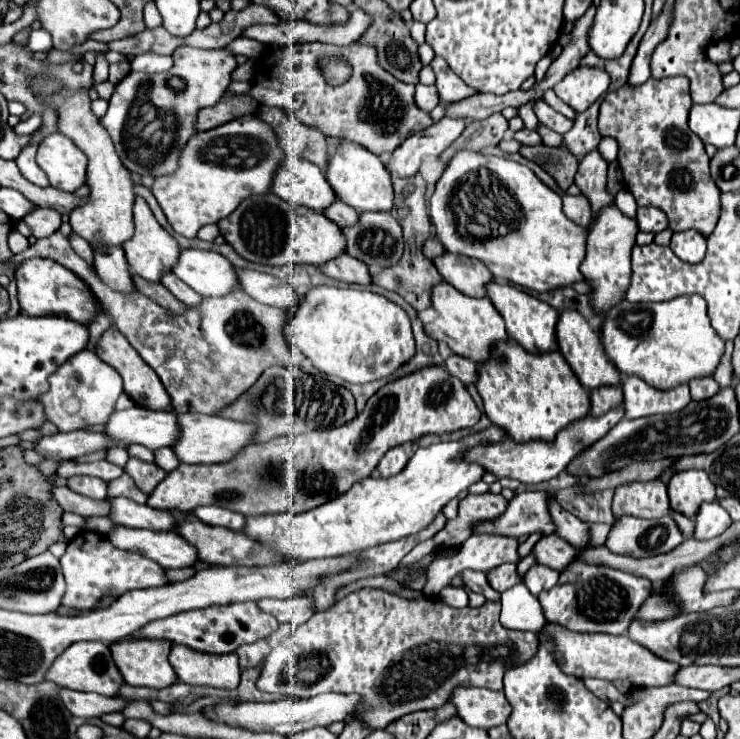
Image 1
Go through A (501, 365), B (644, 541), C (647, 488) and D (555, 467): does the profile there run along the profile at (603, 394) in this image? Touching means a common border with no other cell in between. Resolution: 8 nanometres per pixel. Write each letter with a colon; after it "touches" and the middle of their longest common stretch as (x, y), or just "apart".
A: touches (589, 402)
B: apart
C: apart
D: touches (605, 412)

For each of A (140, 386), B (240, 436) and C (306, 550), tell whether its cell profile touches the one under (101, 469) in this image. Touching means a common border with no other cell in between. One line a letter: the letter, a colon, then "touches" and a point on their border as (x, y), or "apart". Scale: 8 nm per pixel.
A: apart
B: apart
C: apart

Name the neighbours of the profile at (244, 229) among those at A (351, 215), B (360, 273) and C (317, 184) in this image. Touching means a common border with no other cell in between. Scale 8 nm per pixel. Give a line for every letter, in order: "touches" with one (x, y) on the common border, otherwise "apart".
A: touches (330, 219)
B: touches (330, 259)
C: touches (294, 204)

